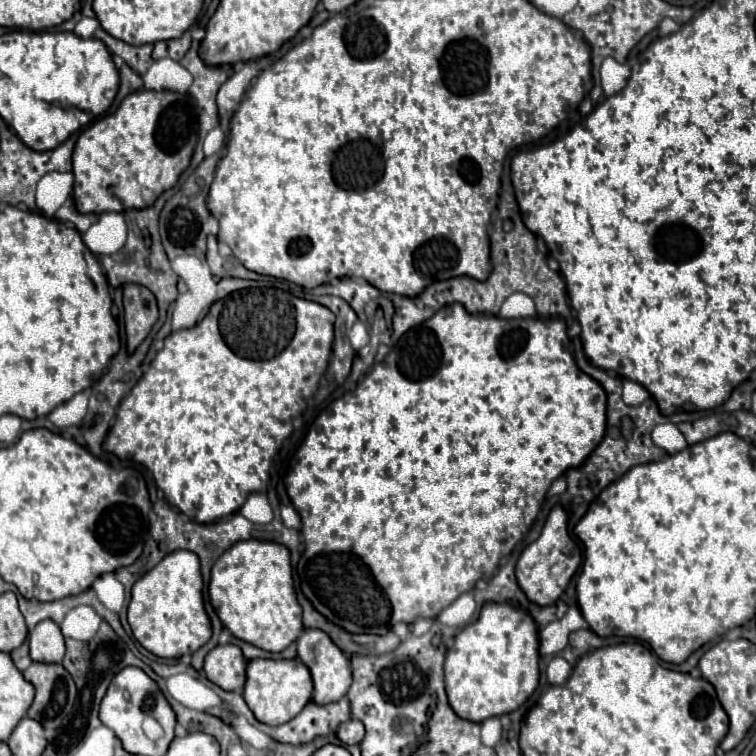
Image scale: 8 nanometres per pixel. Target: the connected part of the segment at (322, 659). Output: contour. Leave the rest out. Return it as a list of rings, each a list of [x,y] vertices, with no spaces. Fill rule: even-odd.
[[[304,630],[302,636],[296,640],[296,644],[298,644],[298,660],[308,666],[312,680],[314,680],[312,702],[318,704],[318,706],[338,702],[348,692],[350,682],[352,682],[348,656],[322,630]]]

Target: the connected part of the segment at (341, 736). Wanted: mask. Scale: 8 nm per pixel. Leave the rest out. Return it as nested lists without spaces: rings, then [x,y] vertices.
[[[348,720],[348,722],[342,722],[340,726],[338,726],[338,740],[342,742],[342,744],[346,744],[346,746],[350,746],[350,744],[360,744],[362,742],[362,738],[364,738],[364,726],[362,726],[362,722],[358,722],[358,720]]]

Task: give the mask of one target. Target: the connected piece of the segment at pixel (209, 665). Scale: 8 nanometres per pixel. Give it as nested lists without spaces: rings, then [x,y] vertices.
[[[234,644],[216,646],[204,660],[206,678],[226,692],[242,692],[246,680],[246,662],[242,650]]]

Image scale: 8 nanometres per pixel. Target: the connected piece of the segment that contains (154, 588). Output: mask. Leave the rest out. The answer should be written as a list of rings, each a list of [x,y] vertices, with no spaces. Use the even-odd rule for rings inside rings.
[[[176,550],[164,556],[164,560],[146,572],[132,586],[132,598],[128,604],[128,624],[134,638],[154,656],[180,658],[194,654],[204,646],[210,636],[210,620],[202,604],[202,576],[198,556],[188,550]]]

